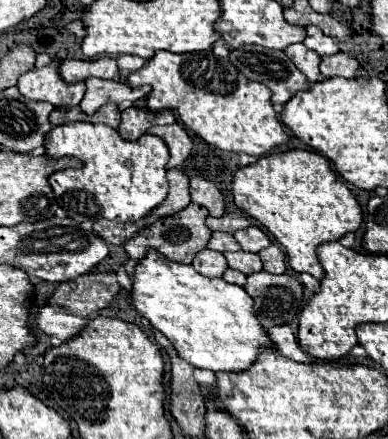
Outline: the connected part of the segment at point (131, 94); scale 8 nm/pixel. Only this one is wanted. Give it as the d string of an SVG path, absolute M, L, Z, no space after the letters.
M87 79L85 81L85 97L83 101L79 103L79 107L87 113L87 115L93 115L101 105L105 103L123 103L123 101L137 101L137 99L143 99L147 93L149 93L149 87L129 87L121 81L105 81L105 79Z

